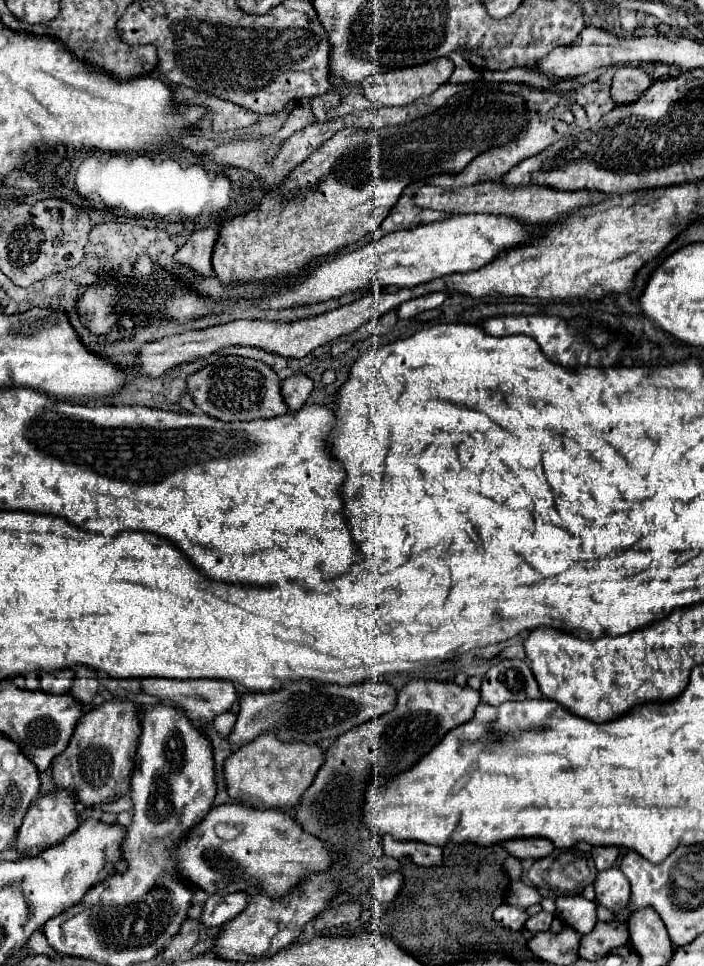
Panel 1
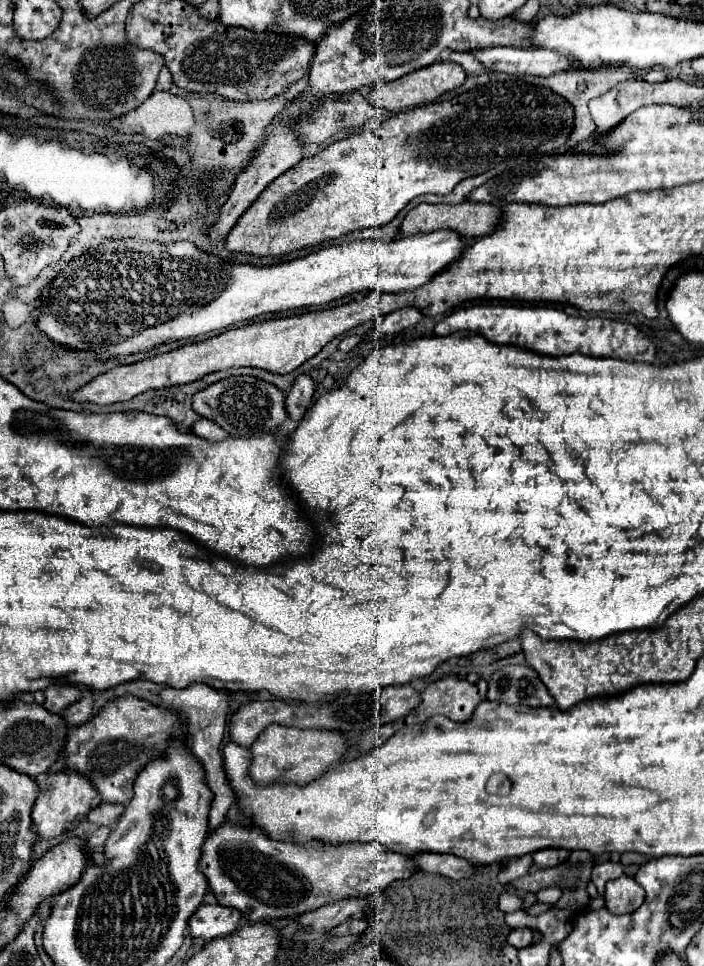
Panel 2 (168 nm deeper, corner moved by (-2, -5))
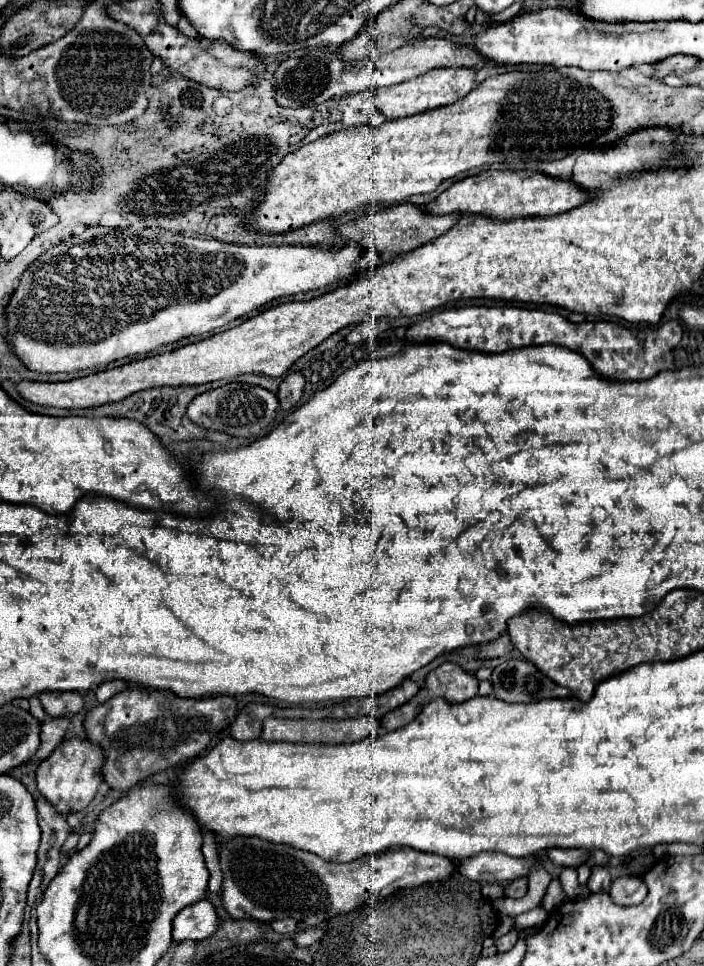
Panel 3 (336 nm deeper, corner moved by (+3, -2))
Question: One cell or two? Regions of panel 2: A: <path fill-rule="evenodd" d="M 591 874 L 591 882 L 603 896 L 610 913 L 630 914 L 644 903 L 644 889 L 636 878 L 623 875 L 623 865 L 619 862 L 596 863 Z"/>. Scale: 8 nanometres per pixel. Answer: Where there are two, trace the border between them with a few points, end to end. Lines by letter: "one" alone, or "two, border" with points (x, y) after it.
A: two, border (622, 875), (605, 884), (603, 895)

